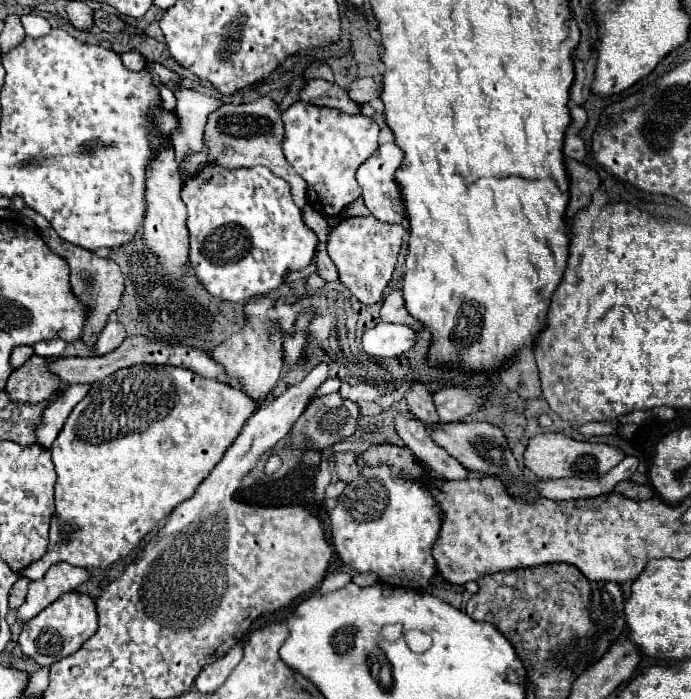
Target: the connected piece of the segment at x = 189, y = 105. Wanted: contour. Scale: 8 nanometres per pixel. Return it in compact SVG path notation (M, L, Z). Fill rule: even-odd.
M175 85L173 95L177 99L177 115L181 119L181 131L177 131L177 139L173 143L175 159L179 165L185 165L187 159L205 149L203 129L207 123L207 115L215 111L221 101L197 93L185 85Z

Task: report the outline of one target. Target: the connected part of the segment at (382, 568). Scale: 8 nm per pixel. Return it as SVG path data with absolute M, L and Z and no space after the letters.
M367 467L359 473L353 483L345 487L339 495L339 505L331 511L331 531L335 549L345 565L359 573L377 573L381 581L405 587L405 589L427 589L433 575L437 575L437 565L433 559L433 545L439 537L441 511L433 497L411 477L391 477L387 467Z

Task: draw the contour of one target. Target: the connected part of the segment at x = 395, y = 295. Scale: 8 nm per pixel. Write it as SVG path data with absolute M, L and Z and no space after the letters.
M395 289L391 291L385 301L383 301L383 307L381 307L381 321L385 323L403 323L403 325L409 325L413 331L423 331L421 323L417 323L407 311L405 311L405 303L401 299L401 289Z

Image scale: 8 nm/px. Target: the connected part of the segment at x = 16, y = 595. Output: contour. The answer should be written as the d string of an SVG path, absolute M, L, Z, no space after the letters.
M19 577L19 581L13 585L11 589L11 595L9 595L9 607L15 611L19 605L23 605L25 601L25 595L27 595L27 589L29 589L29 579L27 577Z

